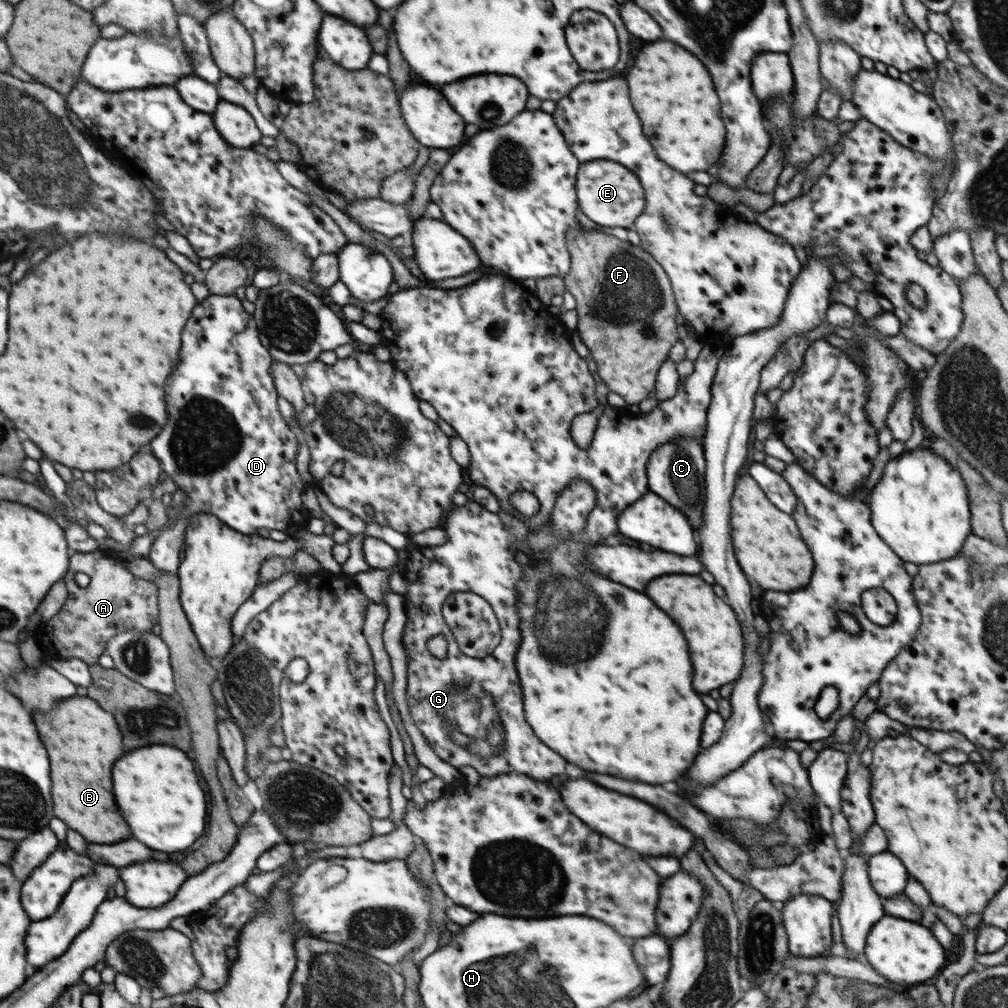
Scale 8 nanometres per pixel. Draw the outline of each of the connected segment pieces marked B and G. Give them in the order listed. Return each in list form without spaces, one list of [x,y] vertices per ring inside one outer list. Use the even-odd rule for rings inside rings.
[[[76,695],[56,702],[54,708],[48,710],[48,714],[34,712],[34,720],[38,720],[38,728],[42,728],[42,740],[46,740],[46,748],[50,748],[50,760],[54,760],[54,812],[58,812],[58,818],[64,820],[68,829],[79,832],[88,843],[114,844],[132,838],[132,832],[130,832],[126,820],[122,818],[122,814],[120,814],[120,810],[118,810],[118,806],[116,806],[116,802],[114,802],[114,794],[112,794],[112,766],[114,766],[114,762],[124,754],[124,748],[122,748],[122,734],[120,734],[116,722],[114,722],[112,713],[107,709],[103,709],[94,699],[88,696]]]
[[[572,480],[558,494],[550,522],[546,529],[530,531],[526,536],[526,544],[518,544],[508,530],[502,530],[497,513],[487,511],[474,500],[465,505],[455,506],[448,512],[440,525],[448,536],[448,543],[441,546],[417,546],[408,550],[406,566],[401,571],[408,581],[407,593],[404,594],[407,621],[402,632],[402,646],[407,659],[406,698],[414,724],[423,732],[434,752],[440,759],[451,764],[458,771],[465,765],[474,767],[480,776],[489,778],[496,774],[520,772],[534,780],[548,780],[554,774],[562,774],[566,760],[554,754],[546,744],[538,740],[524,716],[522,687],[516,671],[516,652],[520,646],[520,618],[516,607],[518,584],[526,581],[526,572],[522,569],[514,554],[522,546],[526,546],[532,555],[536,552],[550,552],[556,544],[570,542],[574,536],[582,534],[590,511],[596,504],[596,490],[592,484],[584,480]],[[473,592],[487,600],[493,608],[501,626],[501,641],[498,646],[484,658],[477,659],[466,656],[458,646],[453,632],[446,624],[442,614],[444,601],[452,593]],[[442,634],[448,642],[445,657],[434,656],[428,650],[428,640]]]

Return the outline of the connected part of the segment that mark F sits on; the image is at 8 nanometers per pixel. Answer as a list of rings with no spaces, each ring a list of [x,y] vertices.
[[[570,230],[566,232],[566,244],[571,256],[571,268],[563,280],[567,292],[576,299],[576,331],[592,352],[598,368],[604,368],[600,376],[609,390],[623,397],[627,406],[640,406],[643,400],[649,398],[651,390],[654,390],[656,372],[666,356],[669,356],[672,345],[679,340],[676,324],[678,310],[670,280],[658,262],[640,246],[634,246],[630,241],[620,240],[601,230]]]

